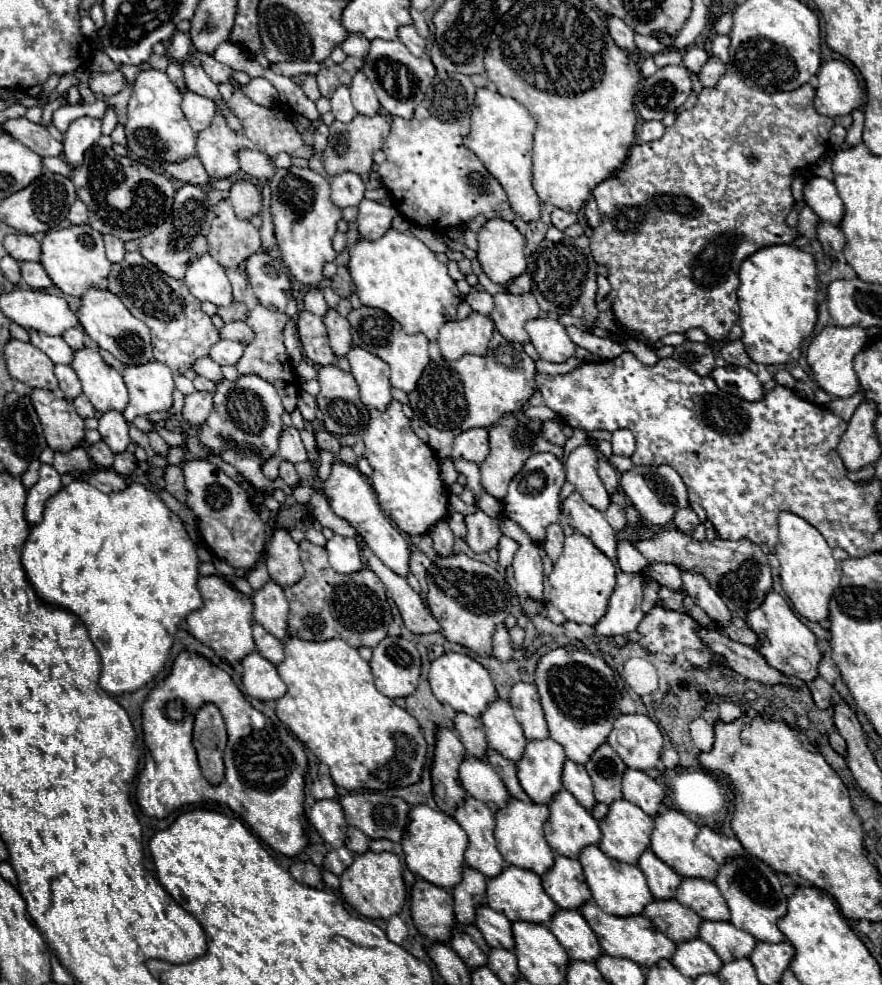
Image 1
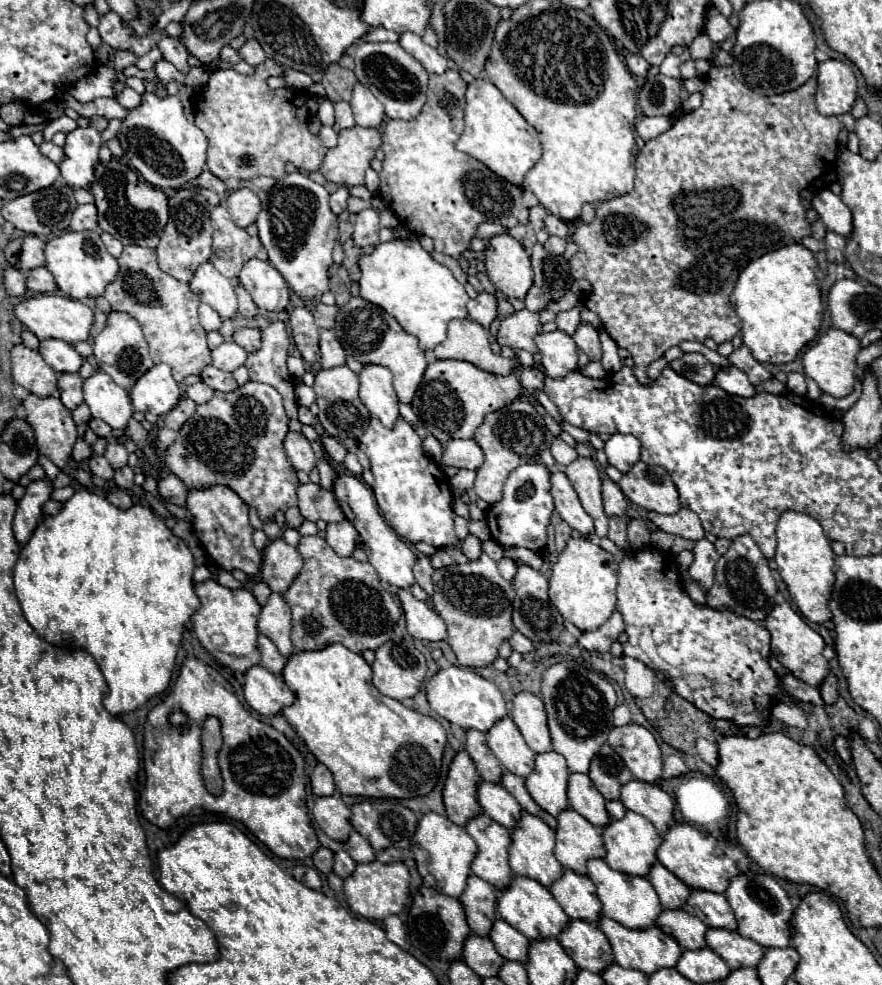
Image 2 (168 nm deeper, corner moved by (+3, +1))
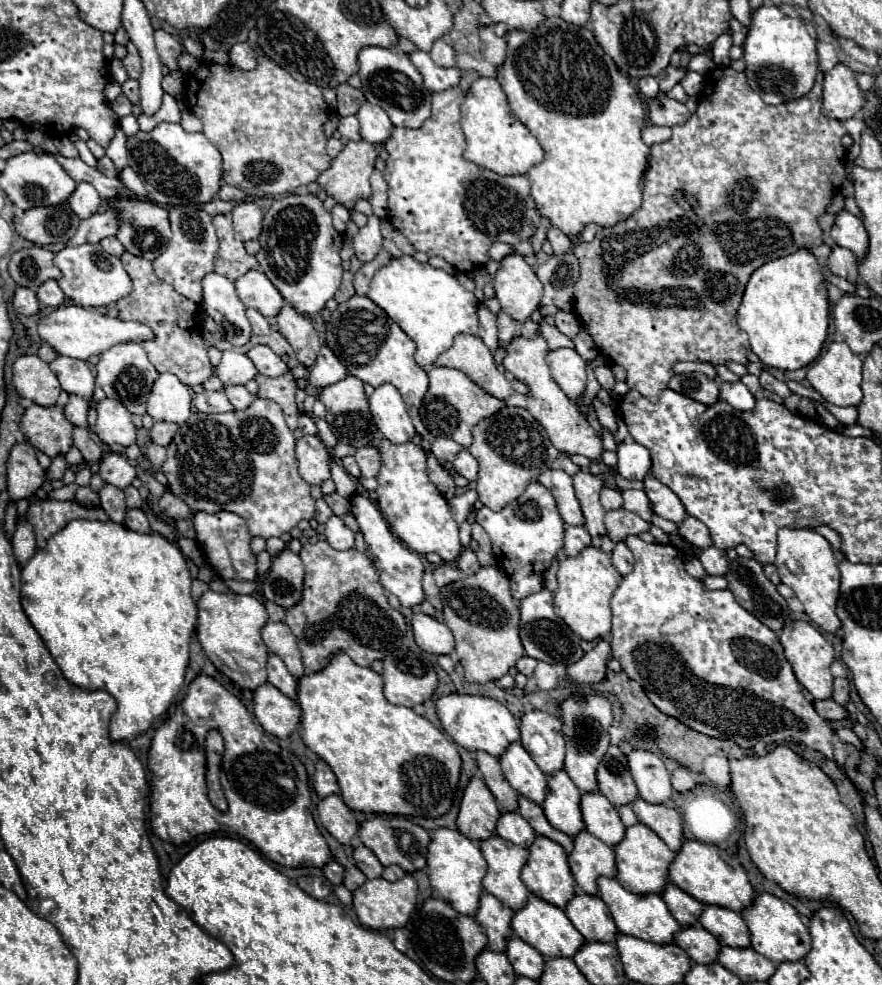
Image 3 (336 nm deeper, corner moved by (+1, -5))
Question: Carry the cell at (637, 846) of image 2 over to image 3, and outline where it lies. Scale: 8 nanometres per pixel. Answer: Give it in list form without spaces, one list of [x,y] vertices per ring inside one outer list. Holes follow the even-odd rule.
[[[634,824],[626,828],[624,840],[614,848],[618,876],[616,880],[634,894],[662,894],[668,884],[668,866],[674,860],[674,852],[644,824]]]

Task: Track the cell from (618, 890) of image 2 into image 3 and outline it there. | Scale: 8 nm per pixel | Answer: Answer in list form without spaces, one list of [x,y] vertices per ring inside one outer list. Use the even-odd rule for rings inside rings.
[[[600,878],[598,888],[600,888],[598,896],[610,908],[616,928],[622,934],[632,934],[636,938],[644,938],[646,942],[664,944],[664,942],[672,942],[672,934],[676,934],[676,930],[680,930],[680,924],[676,922],[676,918],[672,918],[670,910],[666,908],[664,900],[658,894],[632,894],[632,892],[624,890],[620,886],[620,882],[616,882],[616,878]]]

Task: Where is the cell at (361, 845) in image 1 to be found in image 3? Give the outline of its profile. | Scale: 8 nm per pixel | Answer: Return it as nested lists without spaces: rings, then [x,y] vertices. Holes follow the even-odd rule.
[[[358,846],[358,848],[354,850],[354,862],[356,862],[356,866],[358,866],[370,880],[382,876],[384,866],[382,866],[380,860],[374,856],[374,852],[368,850],[366,846]]]

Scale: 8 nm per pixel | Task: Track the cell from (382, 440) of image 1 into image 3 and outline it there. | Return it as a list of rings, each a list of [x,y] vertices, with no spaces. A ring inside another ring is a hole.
[[[374,440],[382,452],[382,468],[376,476],[378,480],[378,508],[386,516],[392,532],[414,552],[428,554],[436,552],[444,562],[454,562],[462,544],[458,538],[458,524],[454,522],[446,498],[428,480],[426,474],[426,454],[412,442],[392,444],[388,440]]]

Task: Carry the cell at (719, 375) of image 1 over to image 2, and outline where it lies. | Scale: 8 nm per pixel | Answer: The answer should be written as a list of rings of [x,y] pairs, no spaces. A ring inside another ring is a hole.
[[[728,366],[728,368],[720,368],[716,372],[716,378],[714,378],[714,384],[722,390],[726,390],[728,394],[736,394],[736,396],[744,396],[744,398],[750,398],[756,394],[756,388],[752,386],[752,382],[748,380],[748,376],[734,368],[734,366]]]

